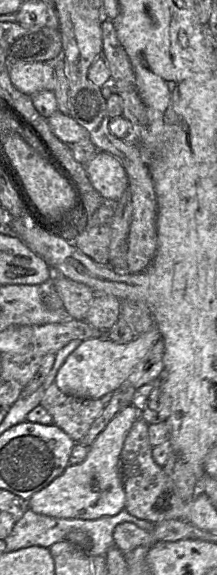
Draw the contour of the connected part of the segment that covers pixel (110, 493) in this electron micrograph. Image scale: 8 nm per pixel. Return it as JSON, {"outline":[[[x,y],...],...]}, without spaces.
{"outline":[[[132,404],[122,409],[96,437],[91,446],[89,446],[89,452],[84,461],[79,464],[68,465],[63,473],[48,486],[31,496],[28,500],[29,509],[36,514],[45,516],[83,520],[111,517],[121,512],[125,508],[126,496],[121,475],[120,455],[131,427],[140,417],[141,411]]]}

